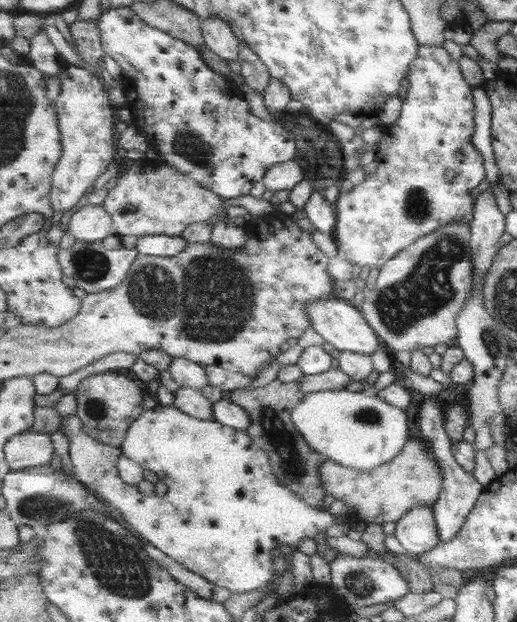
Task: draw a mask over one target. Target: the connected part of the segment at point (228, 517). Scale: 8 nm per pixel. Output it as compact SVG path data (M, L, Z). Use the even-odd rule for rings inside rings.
M158 404L145 410L132 423L122 447L102 444L90 436L77 414L65 418L63 434L69 439L68 457L74 476L80 482L100 494L121 513L123 520L156 548L183 563L188 570L228 588L233 594L250 594L269 584L274 576L273 550L277 553L278 543L298 546L304 538L316 538L326 532L341 517L313 507L284 486L276 478L268 454L247 431L224 426L215 419L196 418L173 404ZM122 454L153 471L167 485L166 494L143 494L136 485L124 482L118 470L118 459Z

